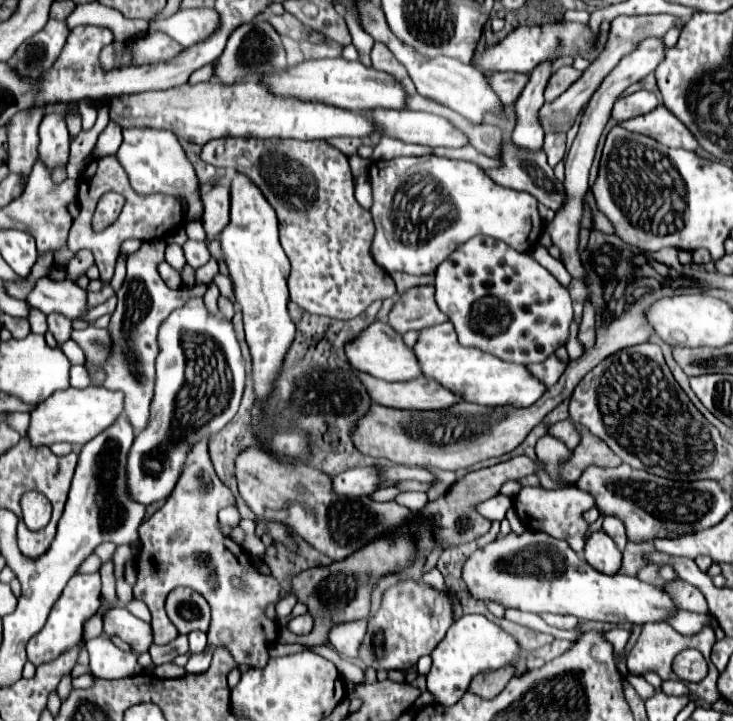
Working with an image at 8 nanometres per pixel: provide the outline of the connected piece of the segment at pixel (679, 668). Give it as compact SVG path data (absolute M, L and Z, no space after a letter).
M686 649L678 653L672 669L678 679L704 679L708 673L708 665L698 649Z

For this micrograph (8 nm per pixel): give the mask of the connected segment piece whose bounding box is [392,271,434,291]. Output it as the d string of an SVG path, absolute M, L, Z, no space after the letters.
M394 271L392 273L392 279L394 279L398 291L406 291L406 289L410 289L414 285L426 285L426 283L430 283L434 279L434 275L420 275L420 277L416 277L416 275Z

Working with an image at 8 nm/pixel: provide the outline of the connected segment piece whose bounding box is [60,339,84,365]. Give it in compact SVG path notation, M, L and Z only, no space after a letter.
M70 339L70 341L66 341L62 347L60 347L64 353L66 353L66 357L68 357L68 361L72 363L72 365L78 365L78 363L84 363L84 355L82 355L82 351L80 351L80 347Z

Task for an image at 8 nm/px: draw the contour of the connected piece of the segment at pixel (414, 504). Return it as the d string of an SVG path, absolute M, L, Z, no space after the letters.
M400 491L394 501L398 505L404 505L404 507L410 507L410 509L418 511L428 503L428 497L426 497L426 493L420 493L420 491Z

